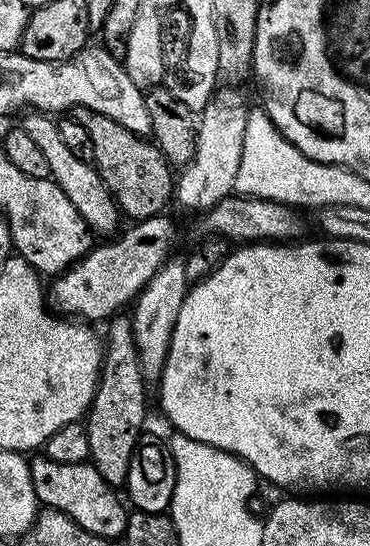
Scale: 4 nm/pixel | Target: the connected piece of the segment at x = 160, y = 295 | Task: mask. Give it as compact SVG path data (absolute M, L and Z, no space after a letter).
M174 256L158 269L156 276L132 303L136 352L147 383L157 383L164 372L164 364L168 360L168 348L172 344L172 332L176 328L176 316L180 316L180 308L186 299L187 289L186 263L181 257Z

